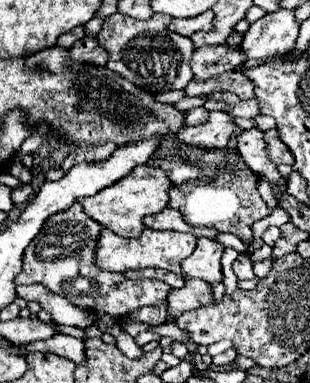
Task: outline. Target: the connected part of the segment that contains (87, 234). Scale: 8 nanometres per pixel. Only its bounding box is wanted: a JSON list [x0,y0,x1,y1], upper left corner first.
[16,202,170,320]

